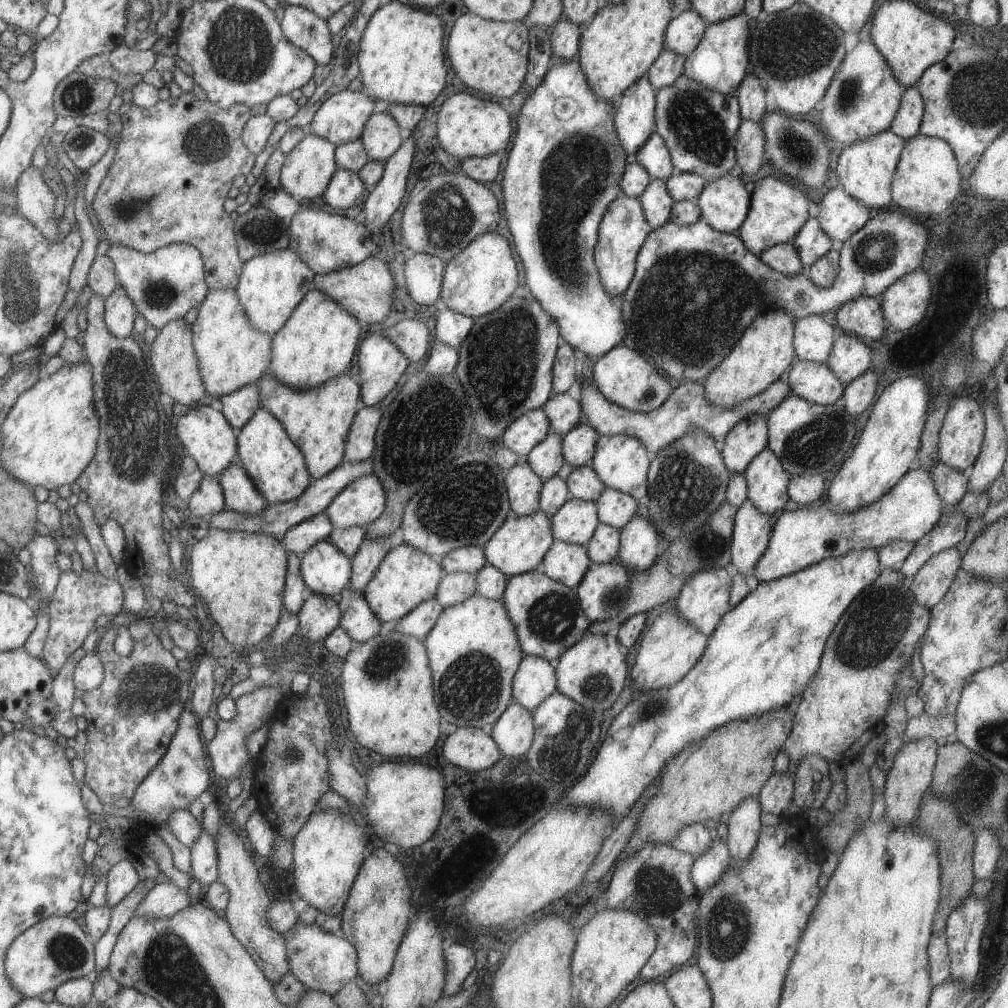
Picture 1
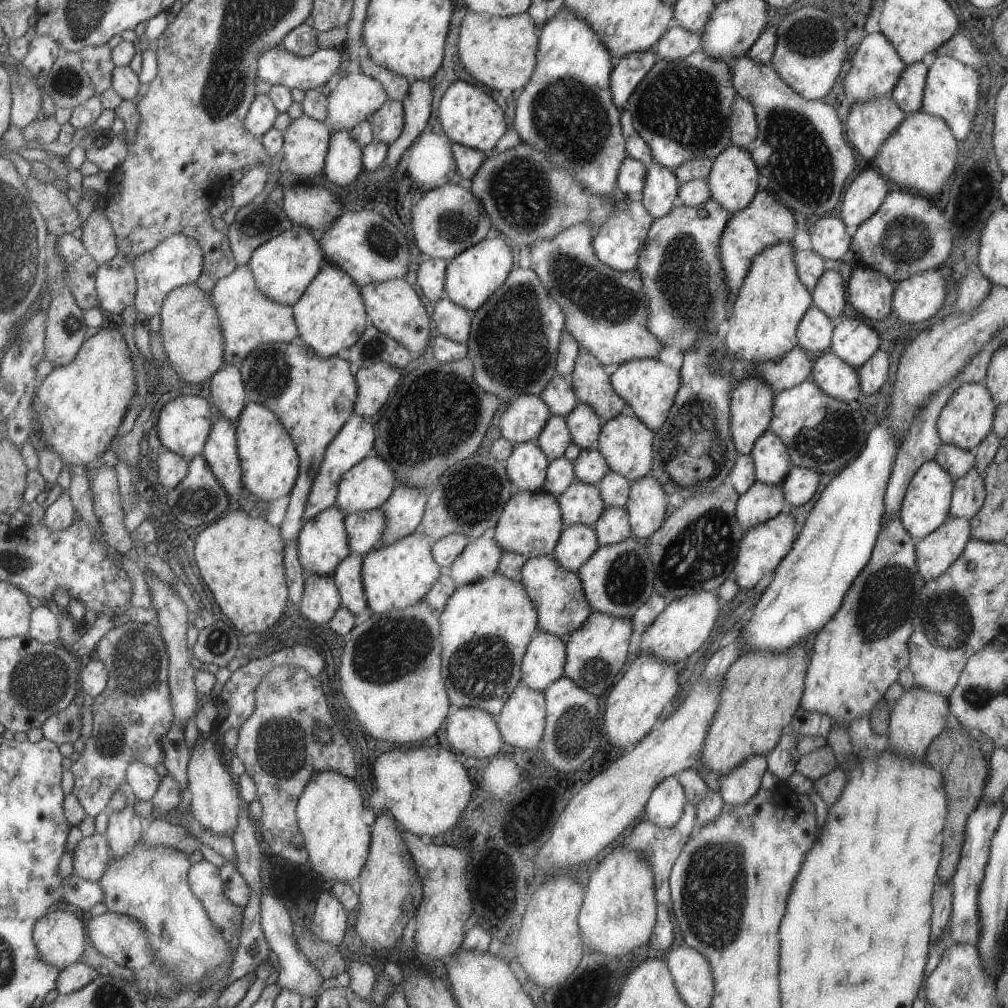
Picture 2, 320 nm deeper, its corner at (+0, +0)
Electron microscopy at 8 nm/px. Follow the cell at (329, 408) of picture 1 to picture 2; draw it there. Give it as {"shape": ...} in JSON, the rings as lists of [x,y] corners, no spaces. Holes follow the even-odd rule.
{"shape":[[[299,342],[261,343],[237,364],[247,400],[268,408],[283,425],[298,454],[298,473],[290,490],[288,507],[279,526],[285,541],[296,540],[302,514],[325,447],[352,415],[357,383],[350,364],[336,355],[323,358]]]}

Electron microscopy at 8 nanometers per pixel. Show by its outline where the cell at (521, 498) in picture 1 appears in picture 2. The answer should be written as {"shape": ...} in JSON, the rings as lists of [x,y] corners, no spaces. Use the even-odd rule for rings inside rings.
{"shape":[[[537,442],[513,444],[511,454],[503,461],[508,479],[519,491],[541,490],[549,460]]]}

